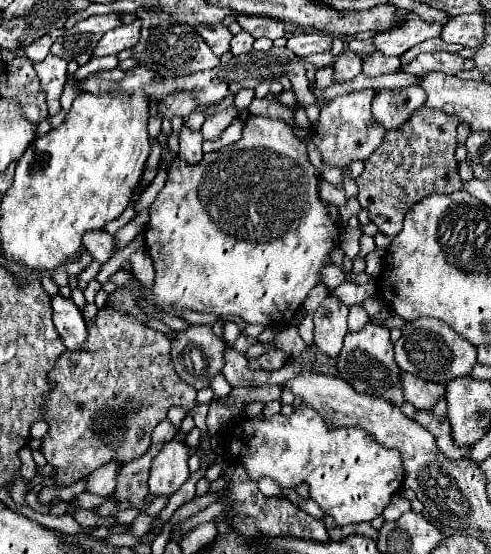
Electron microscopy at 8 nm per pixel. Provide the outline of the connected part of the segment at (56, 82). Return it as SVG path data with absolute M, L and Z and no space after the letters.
M49 54L43 62L35 62L35 72L41 80L41 88L47 94L47 106L49 106L49 114L55 116L61 106L59 106L59 96L63 92L63 84L65 84L65 76L67 76L67 62L59 56Z

